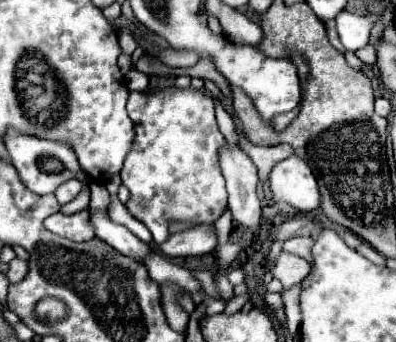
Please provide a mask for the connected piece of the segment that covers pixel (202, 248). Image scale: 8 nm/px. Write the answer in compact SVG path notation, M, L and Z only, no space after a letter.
M200 224L192 226L184 232L172 234L164 244L158 248L166 256L202 256L216 248L218 234L212 224Z

